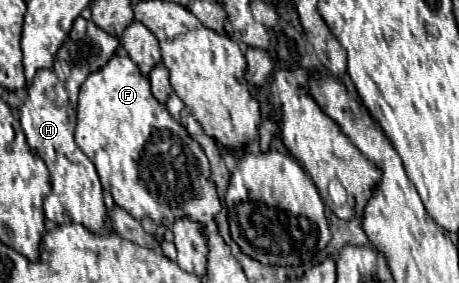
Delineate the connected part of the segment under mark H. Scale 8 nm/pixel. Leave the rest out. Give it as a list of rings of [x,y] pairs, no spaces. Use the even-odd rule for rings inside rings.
[[[78,16],[68,38],[62,42],[54,56],[52,70],[42,68],[34,74],[32,86],[28,88],[28,98],[20,108],[20,124],[26,140],[40,154],[52,174],[52,192],[44,200],[46,218],[54,220],[56,224],[84,224],[84,228],[94,230],[94,234],[100,234],[106,222],[106,206],[102,200],[102,184],[96,168],[74,142],[76,106],[78,92],[86,76],[106,66],[116,54],[118,46],[120,40],[116,36],[104,32],[92,20]]]

